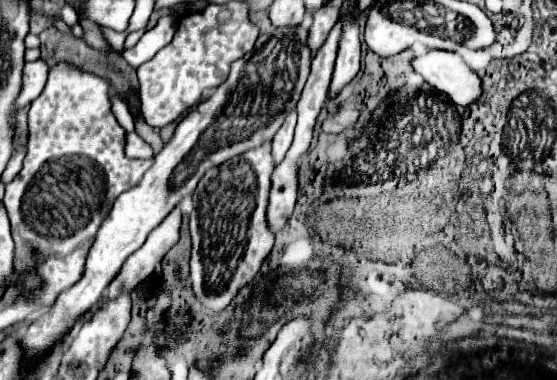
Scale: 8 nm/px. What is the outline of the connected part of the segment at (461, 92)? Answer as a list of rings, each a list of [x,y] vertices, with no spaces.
[[[431,50],[413,60],[417,74],[437,92],[445,94],[455,106],[471,106],[483,96],[481,78],[455,52]]]

